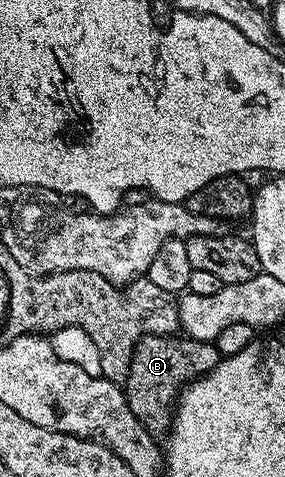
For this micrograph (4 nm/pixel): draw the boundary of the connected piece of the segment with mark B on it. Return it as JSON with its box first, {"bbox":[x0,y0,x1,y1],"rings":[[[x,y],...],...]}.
{"bbox":[122,335,221,439],"rings":[[[150,335],[136,345],[128,378],[122,383],[134,419],[160,439],[172,428],[172,414],[178,404],[178,394],[185,385],[204,377],[220,362],[221,353],[210,341],[195,341],[187,335]]]}

